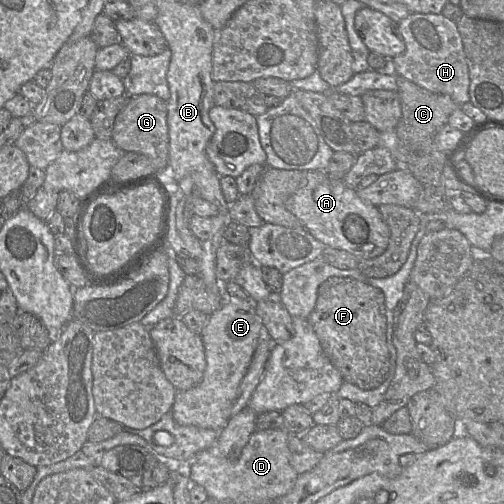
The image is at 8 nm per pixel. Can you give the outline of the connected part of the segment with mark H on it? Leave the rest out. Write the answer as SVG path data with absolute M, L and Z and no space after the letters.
M410 13L397 25L405 44L405 50L392 58L396 74L430 92L448 95L459 105L469 102L469 72L456 23L441 14Z

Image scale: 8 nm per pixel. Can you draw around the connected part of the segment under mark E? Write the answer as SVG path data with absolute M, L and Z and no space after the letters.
M225 296L224 303L209 315L200 334L206 358L203 377L195 387L176 392L171 409L174 420L181 425L223 429L231 418L239 385L263 335L264 325L256 312L255 303L251 299L227 299Z

